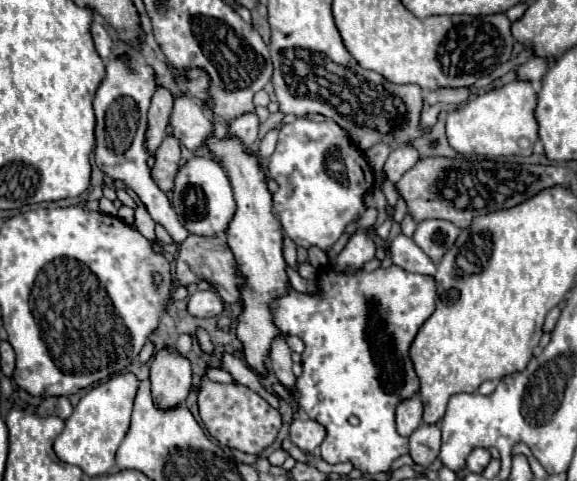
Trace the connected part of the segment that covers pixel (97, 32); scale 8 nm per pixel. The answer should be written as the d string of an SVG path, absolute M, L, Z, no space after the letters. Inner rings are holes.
M95 21L95 23L91 25L91 35L93 35L93 43L95 43L97 53L99 53L101 59L105 61L105 59L111 55L111 47L113 47L113 41L111 41L111 37L109 37L107 27L105 27L101 21Z

